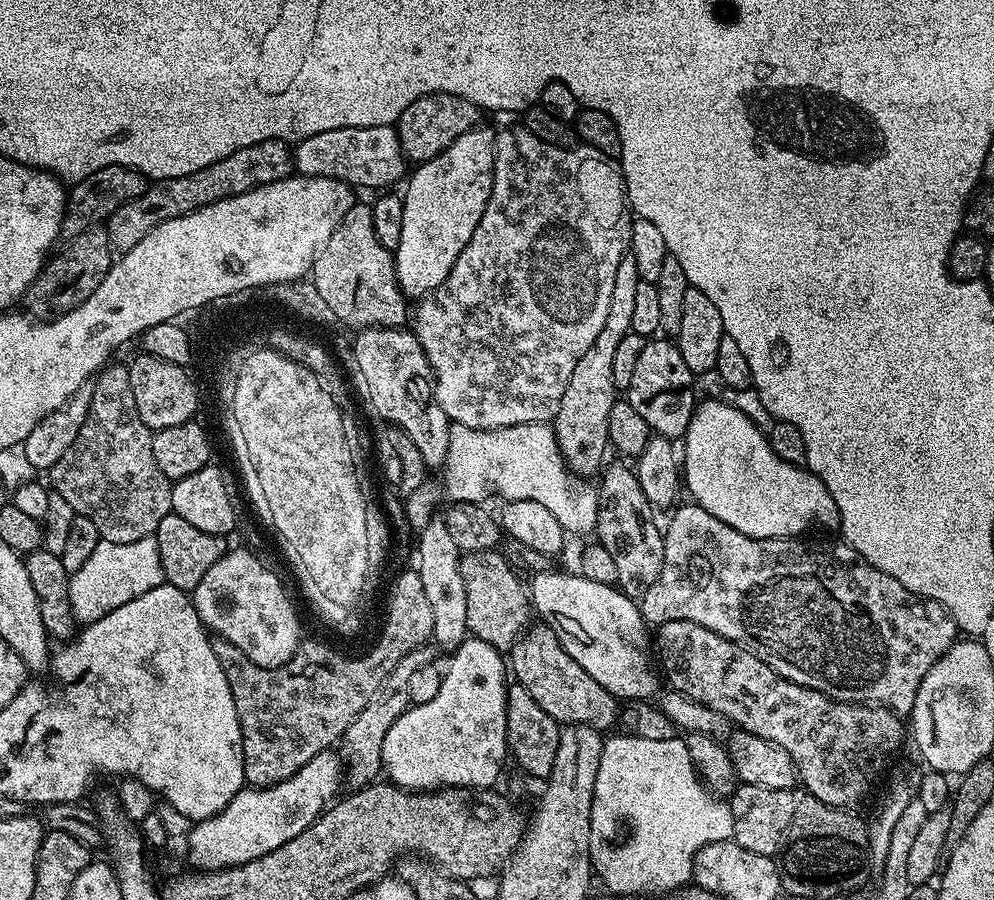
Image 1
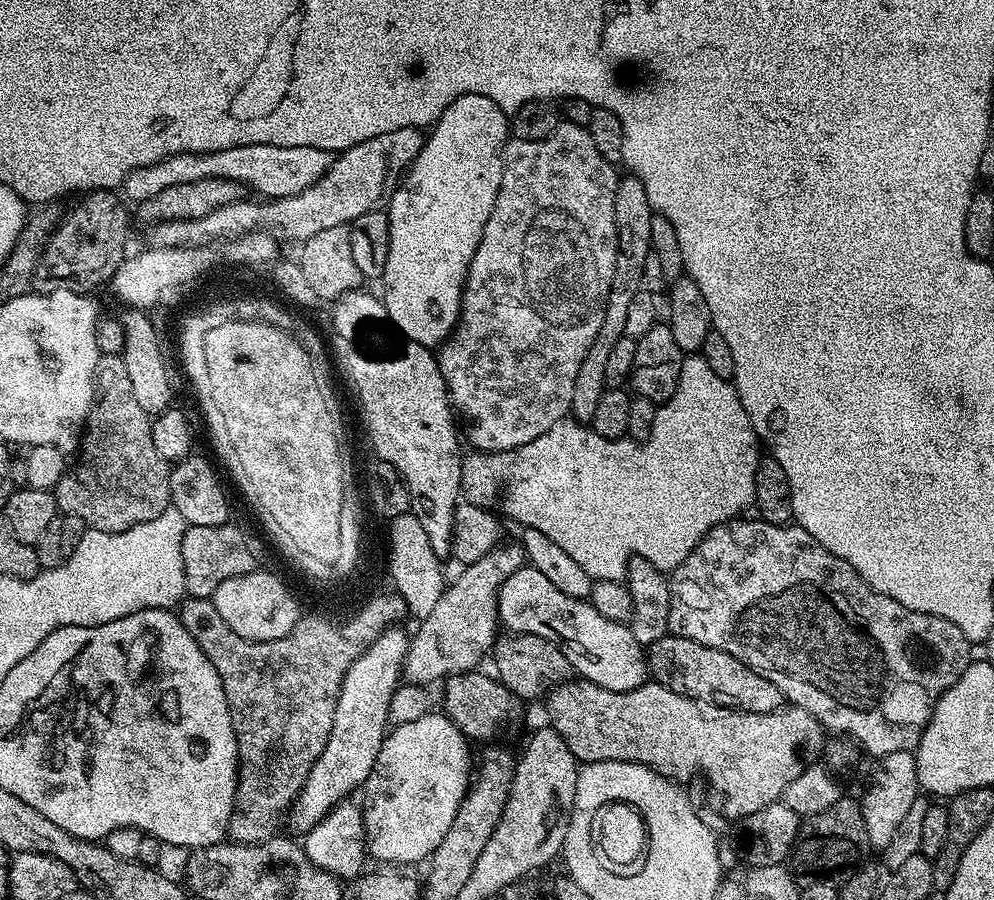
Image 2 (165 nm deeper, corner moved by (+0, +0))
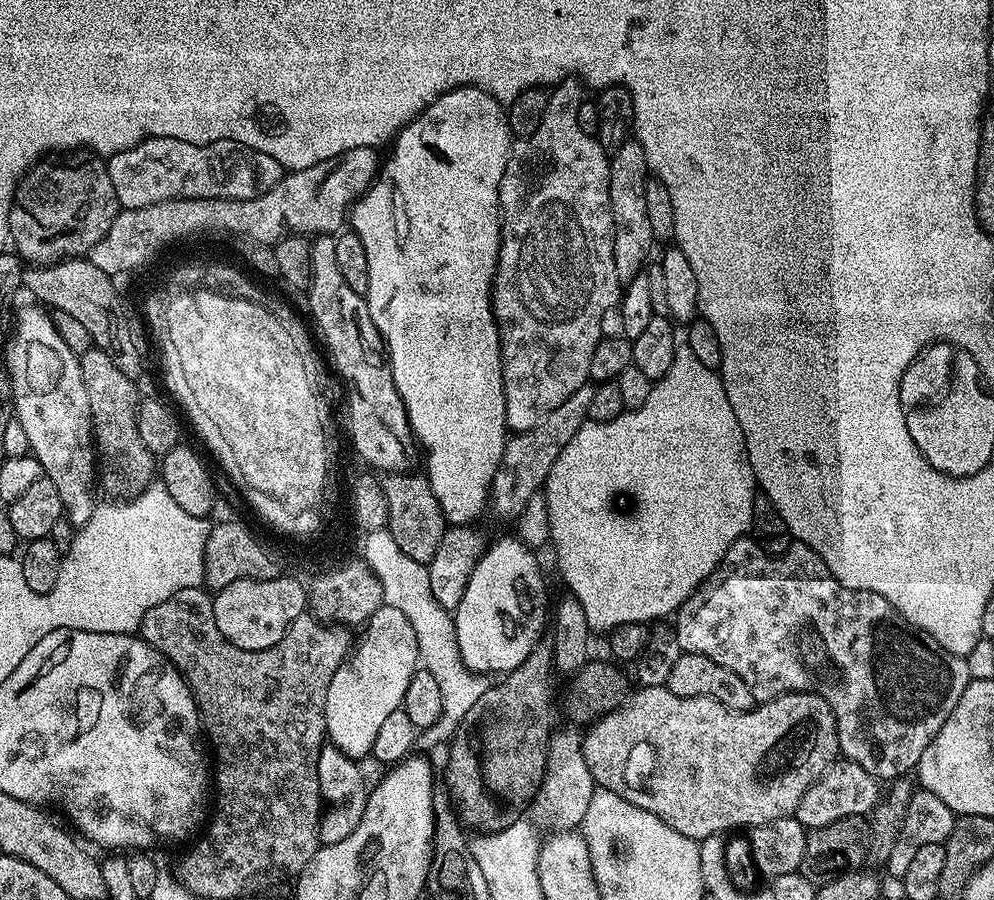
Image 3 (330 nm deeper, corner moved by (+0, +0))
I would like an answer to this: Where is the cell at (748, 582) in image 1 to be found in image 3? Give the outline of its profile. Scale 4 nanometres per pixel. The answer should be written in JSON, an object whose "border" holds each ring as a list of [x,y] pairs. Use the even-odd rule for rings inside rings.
{"border":[[[741,538],[730,546],[723,563],[724,565],[717,567],[716,571],[695,592],[692,592],[690,598],[686,598],[686,602],[674,613],[674,627],[681,652],[693,652],[702,654],[706,658],[714,658],[718,666],[726,666],[726,670],[734,670],[734,674],[738,674],[738,678],[742,678],[742,682],[750,686],[750,694],[754,694],[757,702],[772,700],[776,696],[783,696],[785,692],[813,692],[826,698],[830,710],[834,710],[836,733],[843,759],[852,760],[858,766],[862,766],[862,770],[866,770],[880,782],[891,782],[897,778],[907,777],[922,758],[922,750],[926,750],[934,734],[942,730],[942,722],[950,718],[950,710],[958,706],[958,698],[962,698],[962,690],[966,690],[970,679],[969,661],[958,654],[950,654],[950,650],[946,650],[946,646],[942,646],[938,638],[914,626],[886,598],[873,592],[859,592],[842,586],[842,582],[834,578],[826,562],[822,562],[820,555],[802,543],[794,542],[782,555],[770,556],[760,549],[755,539]]]}

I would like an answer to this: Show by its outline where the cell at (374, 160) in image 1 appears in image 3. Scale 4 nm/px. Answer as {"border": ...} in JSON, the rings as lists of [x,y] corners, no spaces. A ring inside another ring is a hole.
{"border":[[[152,136],[148,140],[138,142],[133,148],[115,152],[114,155],[107,157],[106,163],[110,174],[110,182],[114,182],[114,194],[118,198],[121,209],[145,208],[167,200],[249,200],[266,194],[286,174],[286,169],[274,158],[270,158],[270,154],[262,154],[258,150],[247,148],[233,140],[219,140],[213,144],[191,144],[190,142],[178,142],[178,138],[154,138]]]}

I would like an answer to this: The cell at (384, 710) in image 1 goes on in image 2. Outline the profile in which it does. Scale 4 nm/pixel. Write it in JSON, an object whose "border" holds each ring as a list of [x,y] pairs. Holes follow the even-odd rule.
{"border":[[[519,543],[500,544],[478,558],[473,564],[463,565],[460,577],[444,589],[438,606],[419,621],[420,629],[411,633],[408,653],[404,659],[403,679],[410,684],[424,684],[428,680],[443,681],[457,672],[470,672],[484,655],[489,655],[496,638],[495,622],[498,618],[499,593],[504,577],[525,567],[527,556]]]}

